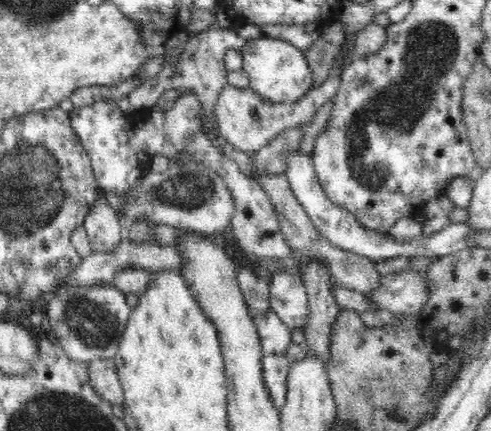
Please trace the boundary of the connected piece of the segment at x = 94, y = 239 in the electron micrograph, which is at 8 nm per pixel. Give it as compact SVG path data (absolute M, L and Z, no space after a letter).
M97 193L96 201L85 215L82 226L86 230L91 243L91 250L107 252L115 250L121 242L120 217L105 198L106 193Z

